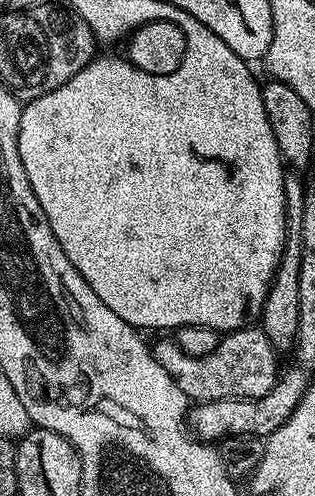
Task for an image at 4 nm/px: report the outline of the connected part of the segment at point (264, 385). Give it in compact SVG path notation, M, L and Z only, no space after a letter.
M255 325L226 332L220 338L217 349L201 357L189 357L189 353L181 350L171 337L157 340L151 352L157 365L169 373L183 396L195 403L212 403L222 399L260 399L269 393L269 389L273 389L281 371L281 367L275 364L277 353L269 337L265 337L265 333Z

